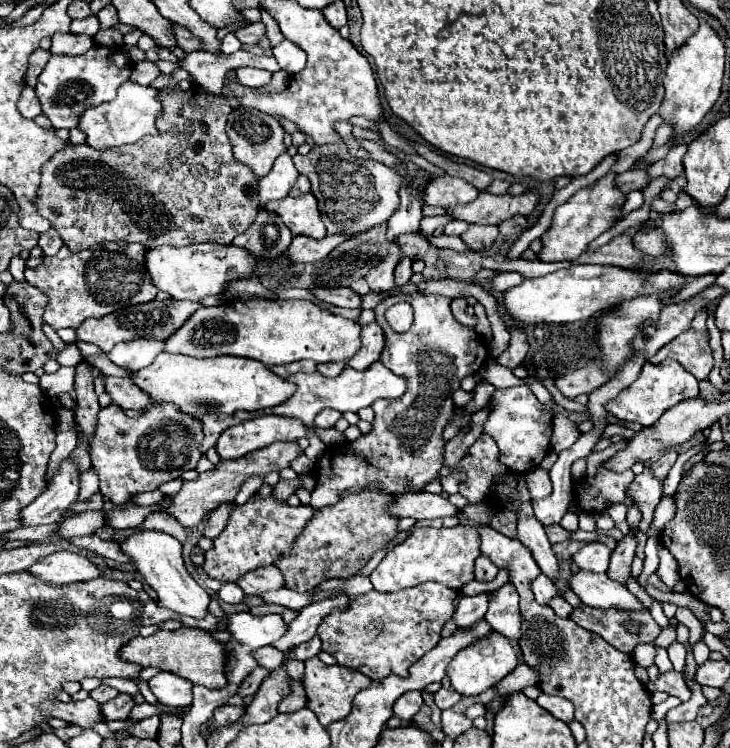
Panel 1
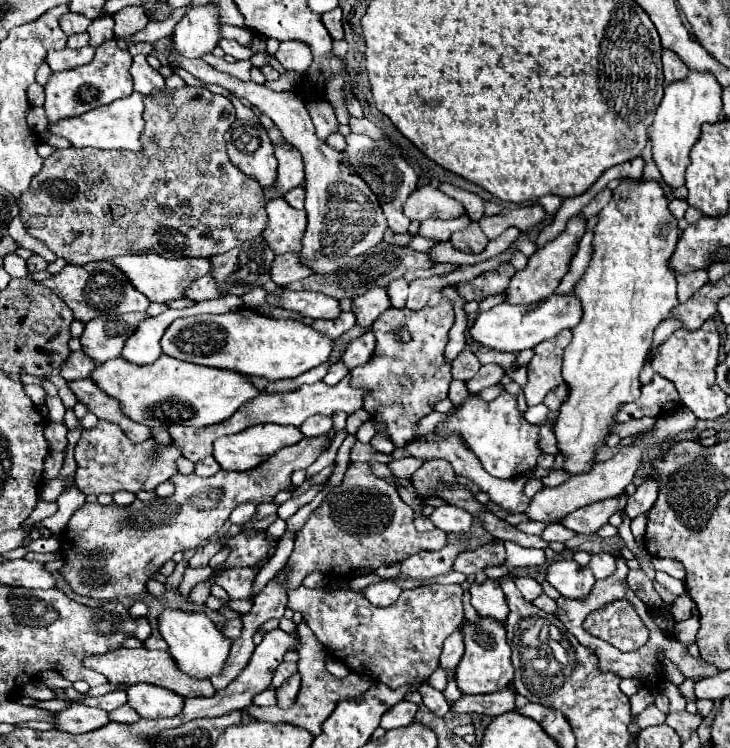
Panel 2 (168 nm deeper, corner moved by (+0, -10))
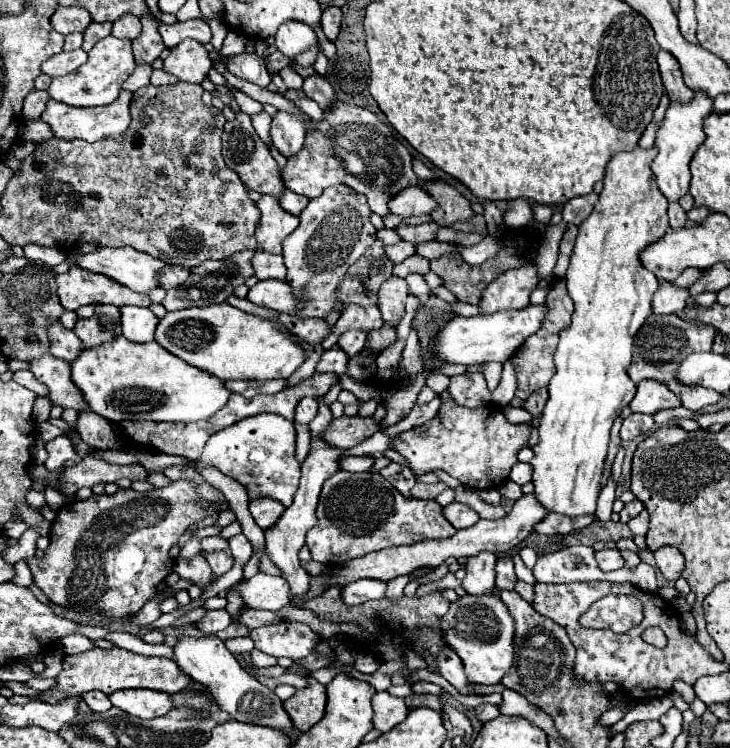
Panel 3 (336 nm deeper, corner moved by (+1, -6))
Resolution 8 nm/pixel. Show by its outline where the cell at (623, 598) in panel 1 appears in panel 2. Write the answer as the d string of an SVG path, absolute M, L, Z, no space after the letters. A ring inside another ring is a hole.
M570 560L552 562L546 570L546 580L566 598L582 598L590 594L594 586L594 574L588 566Z

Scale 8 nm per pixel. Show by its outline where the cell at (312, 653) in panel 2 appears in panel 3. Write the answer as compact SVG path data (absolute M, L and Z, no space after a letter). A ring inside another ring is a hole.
M307 678L307 686L297 690L287 702L283 702L285 712L289 714L295 728L307 732L313 724L323 718L327 702L327 690L315 678Z

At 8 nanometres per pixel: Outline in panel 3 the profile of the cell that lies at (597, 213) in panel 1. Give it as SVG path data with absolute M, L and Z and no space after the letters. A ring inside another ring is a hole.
M525 264L517 270L503 272L497 280L493 280L479 302L481 314L493 314L497 310L509 310L509 308L525 308L529 304L531 292L539 284L539 274L535 264Z

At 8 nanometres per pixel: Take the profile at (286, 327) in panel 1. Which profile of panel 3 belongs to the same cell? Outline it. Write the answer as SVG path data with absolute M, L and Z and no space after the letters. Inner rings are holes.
M227 302L167 312L155 330L155 342L187 364L221 380L289 378L307 360L307 350L301 340L293 338L287 330L277 328L275 322L245 314Z

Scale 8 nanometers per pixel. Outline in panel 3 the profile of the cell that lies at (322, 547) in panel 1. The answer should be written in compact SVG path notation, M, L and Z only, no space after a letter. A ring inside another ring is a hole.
M339 470L327 478L319 496L317 520L317 526L307 532L307 546L315 562L331 566L341 566L347 560L361 558L369 552L379 552L385 548L449 538L457 532L441 516L441 506L435 500L405 498L393 488L389 480L377 472ZM353 508L357 508L357 512L353 512Z

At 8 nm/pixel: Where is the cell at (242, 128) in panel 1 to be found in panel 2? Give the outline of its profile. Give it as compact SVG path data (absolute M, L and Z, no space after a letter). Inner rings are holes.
M236 120L226 132L230 162L262 188L276 182L274 146L260 122Z

